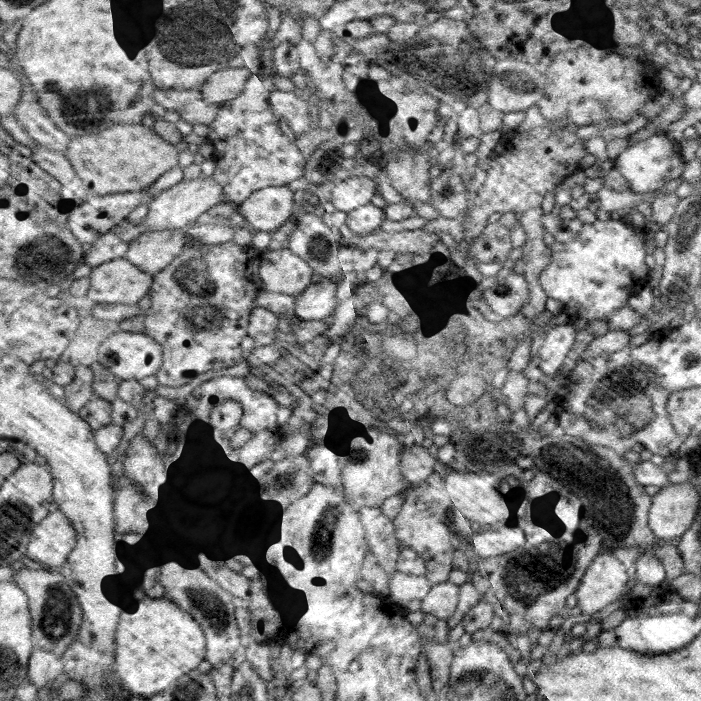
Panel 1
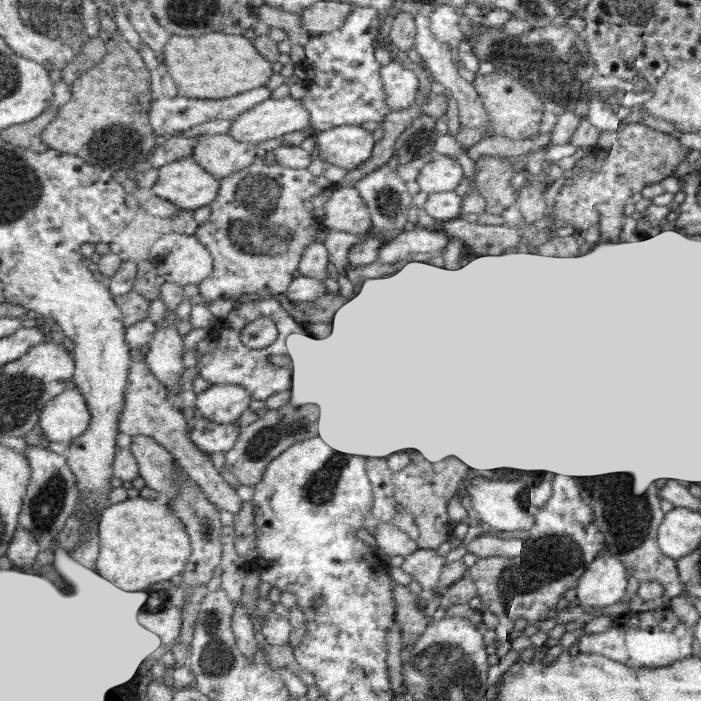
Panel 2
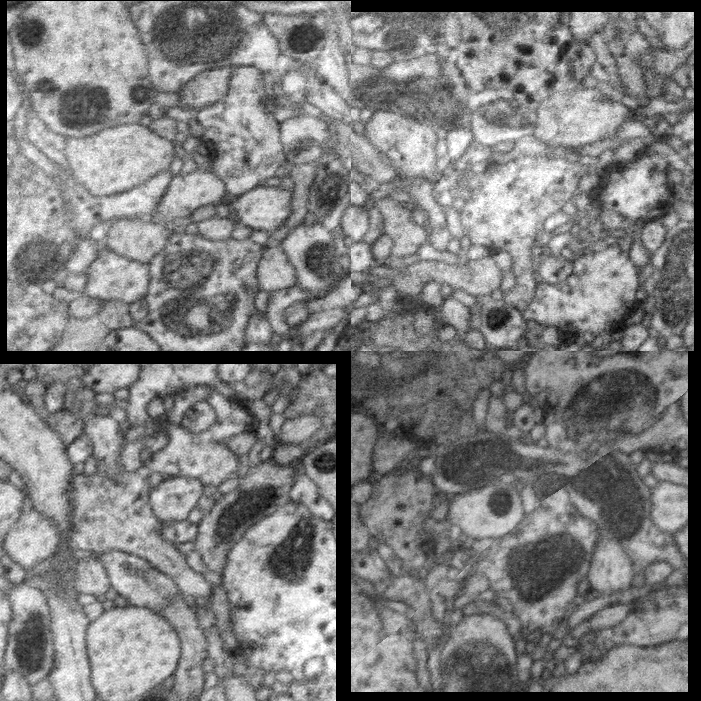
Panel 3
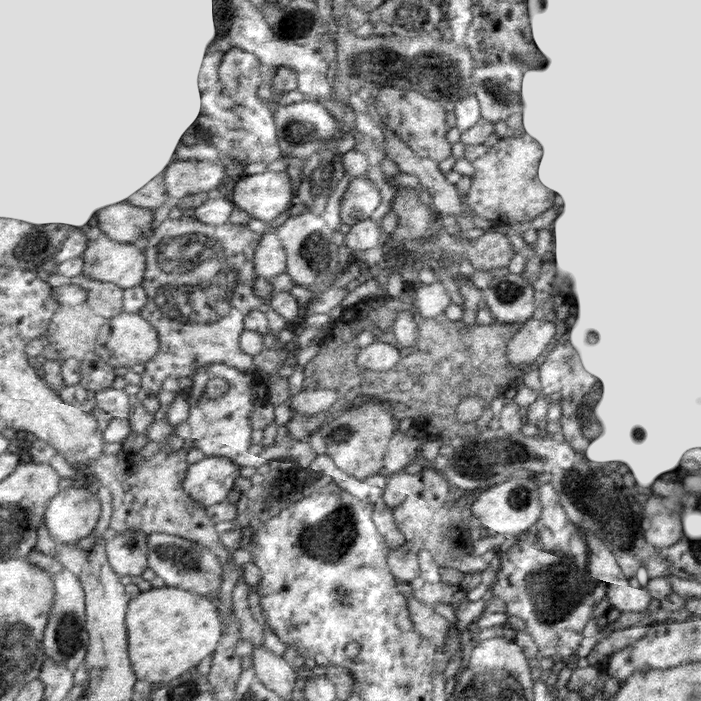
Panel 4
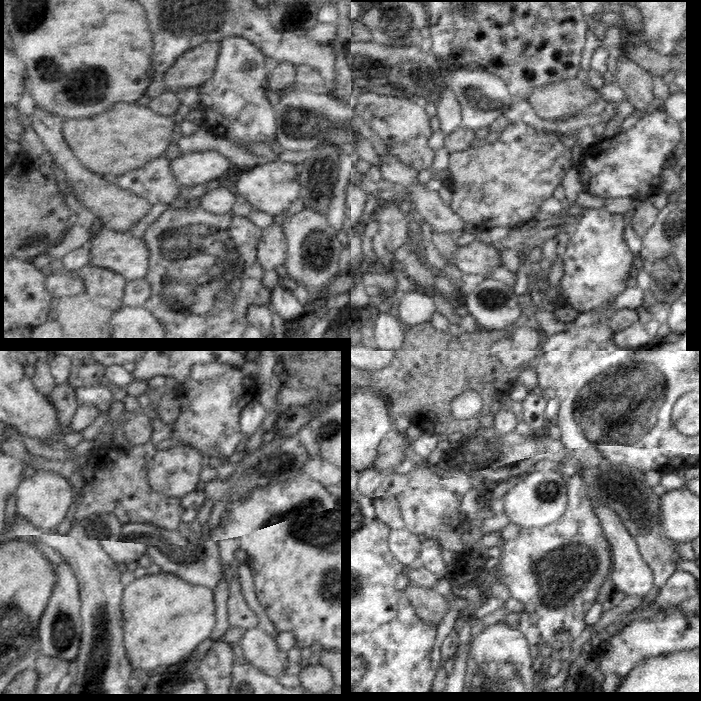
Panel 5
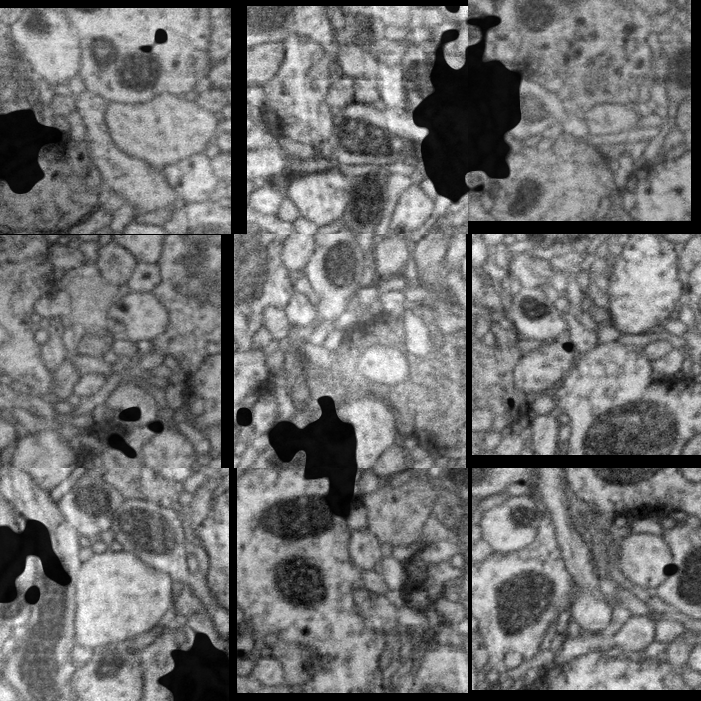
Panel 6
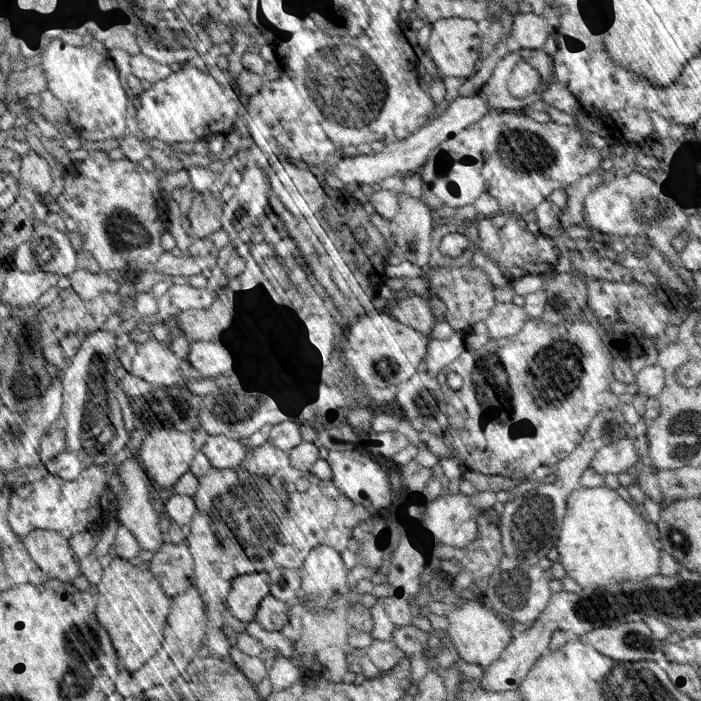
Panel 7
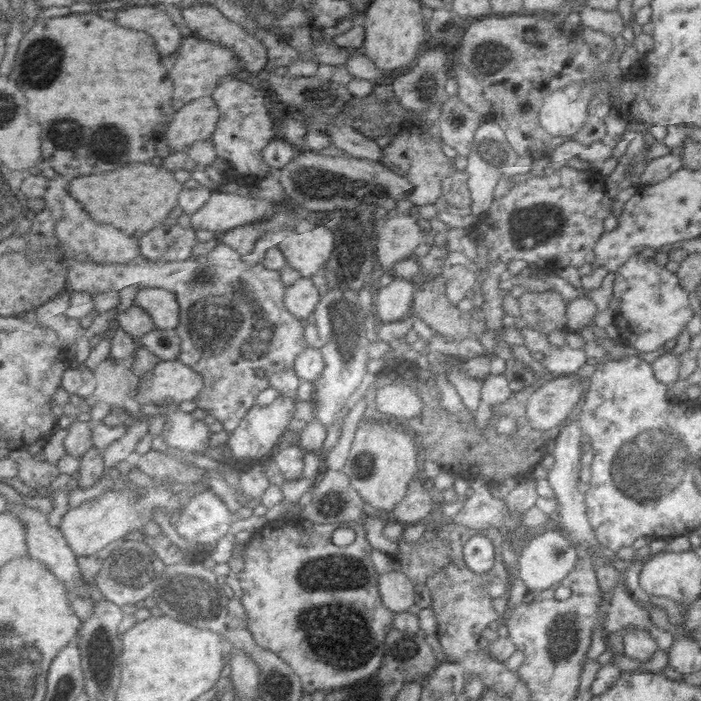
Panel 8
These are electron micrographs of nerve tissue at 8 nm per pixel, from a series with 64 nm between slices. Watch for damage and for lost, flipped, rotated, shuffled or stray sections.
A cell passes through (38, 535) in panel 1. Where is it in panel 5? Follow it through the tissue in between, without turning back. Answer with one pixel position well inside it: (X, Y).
(44, 498)

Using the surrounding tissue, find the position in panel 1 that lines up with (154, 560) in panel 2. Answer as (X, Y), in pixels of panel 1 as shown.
(175, 655)

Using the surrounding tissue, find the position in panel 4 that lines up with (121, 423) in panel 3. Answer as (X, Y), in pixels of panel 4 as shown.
(135, 398)

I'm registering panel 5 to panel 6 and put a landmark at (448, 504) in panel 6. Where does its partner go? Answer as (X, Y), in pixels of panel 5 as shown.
(479, 486)

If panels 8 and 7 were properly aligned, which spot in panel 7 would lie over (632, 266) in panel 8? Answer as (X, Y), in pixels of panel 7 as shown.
(151, 125)

